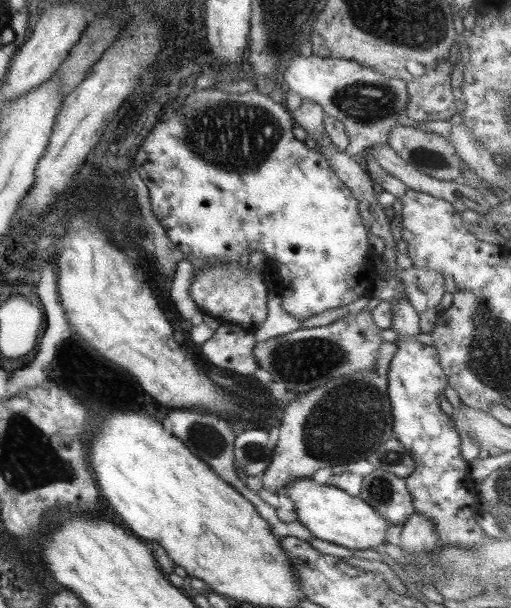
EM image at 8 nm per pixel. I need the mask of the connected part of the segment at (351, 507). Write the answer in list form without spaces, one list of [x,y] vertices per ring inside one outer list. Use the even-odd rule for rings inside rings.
[[[298,477],[286,483],[283,494],[292,501],[296,520],[299,521],[316,539],[335,543],[346,549],[375,549],[386,542],[388,522],[362,501],[360,496],[352,497],[332,485],[317,484],[312,478]]]

